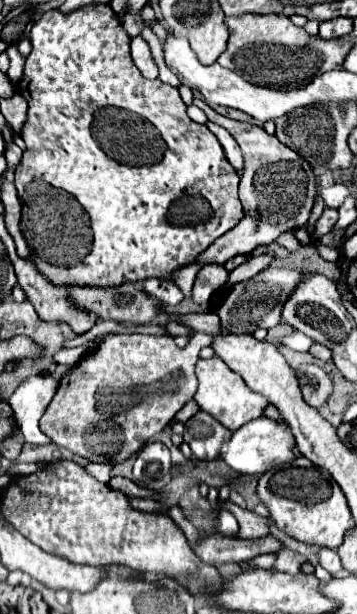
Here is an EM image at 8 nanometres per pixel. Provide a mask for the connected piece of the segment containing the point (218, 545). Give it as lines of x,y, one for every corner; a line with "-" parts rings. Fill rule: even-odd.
263,536
257,540
235,540
235,538
205,538
197,548
193,548
201,560
209,564
217,562
243,562
259,554
277,552
283,546
273,536

